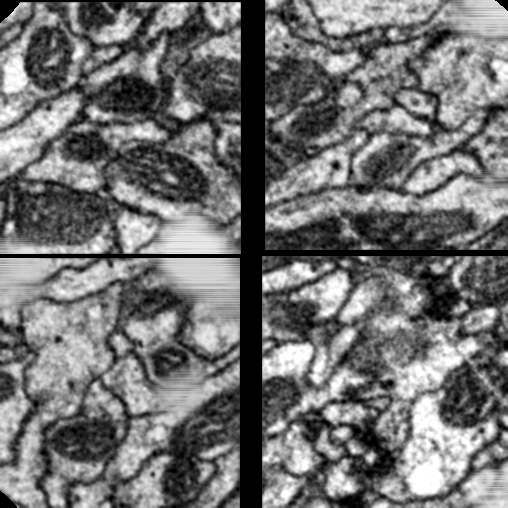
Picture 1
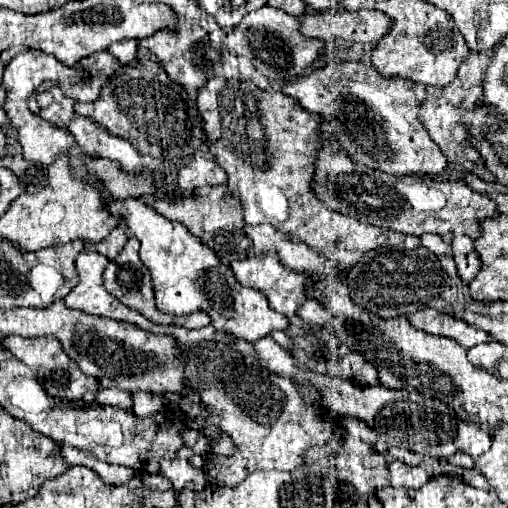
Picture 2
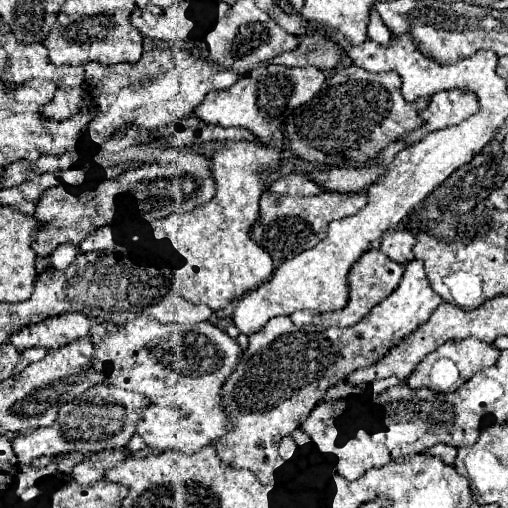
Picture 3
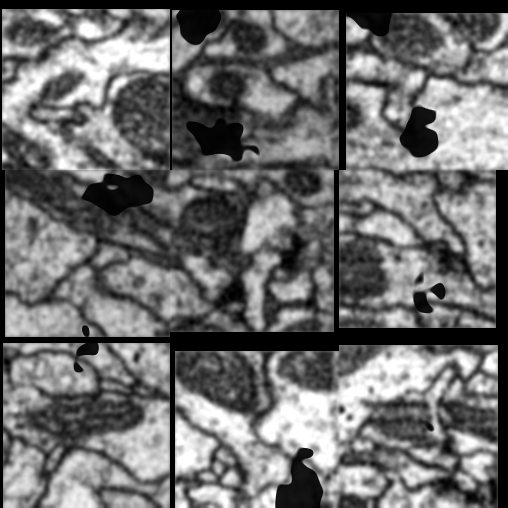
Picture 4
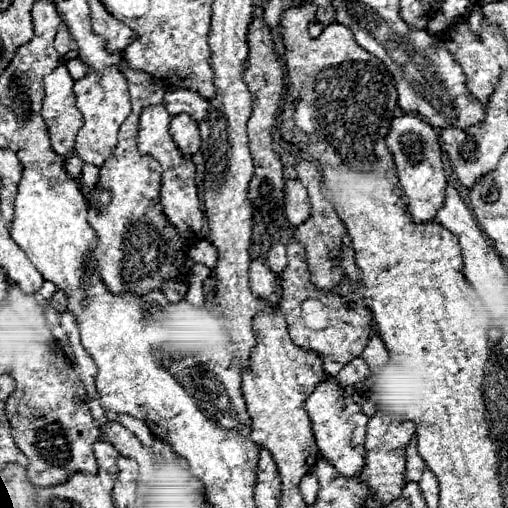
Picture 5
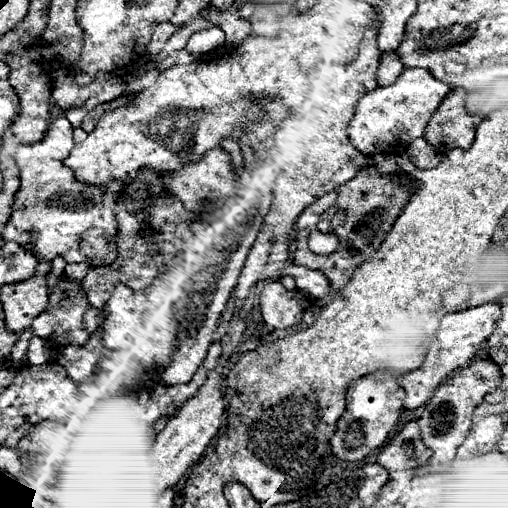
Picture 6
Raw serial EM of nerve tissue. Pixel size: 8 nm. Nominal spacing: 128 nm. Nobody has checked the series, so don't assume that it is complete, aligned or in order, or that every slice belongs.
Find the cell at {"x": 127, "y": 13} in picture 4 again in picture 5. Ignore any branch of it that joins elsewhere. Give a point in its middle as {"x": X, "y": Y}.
{"x": 455, "y": 6}

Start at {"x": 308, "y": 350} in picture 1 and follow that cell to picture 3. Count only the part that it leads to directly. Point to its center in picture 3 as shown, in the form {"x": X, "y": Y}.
{"x": 507, "y": 316}

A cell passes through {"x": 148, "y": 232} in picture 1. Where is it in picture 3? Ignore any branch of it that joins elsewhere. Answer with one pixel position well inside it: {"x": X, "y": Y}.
{"x": 295, "y": 184}

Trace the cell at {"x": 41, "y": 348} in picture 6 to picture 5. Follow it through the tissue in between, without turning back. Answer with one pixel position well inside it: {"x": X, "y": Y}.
{"x": 77, "y": 71}

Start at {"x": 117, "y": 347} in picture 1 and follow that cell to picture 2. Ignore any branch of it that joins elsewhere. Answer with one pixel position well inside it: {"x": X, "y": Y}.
{"x": 113, "y": 244}

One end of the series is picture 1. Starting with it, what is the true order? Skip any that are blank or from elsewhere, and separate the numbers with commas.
1, 2, 3, 4, 5, 6

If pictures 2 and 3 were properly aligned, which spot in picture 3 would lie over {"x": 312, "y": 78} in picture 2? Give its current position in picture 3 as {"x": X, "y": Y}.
{"x": 195, "y": 78}

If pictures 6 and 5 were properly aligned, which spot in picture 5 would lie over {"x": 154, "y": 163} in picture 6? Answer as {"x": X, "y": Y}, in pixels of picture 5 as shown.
{"x": 126, "y": 290}

